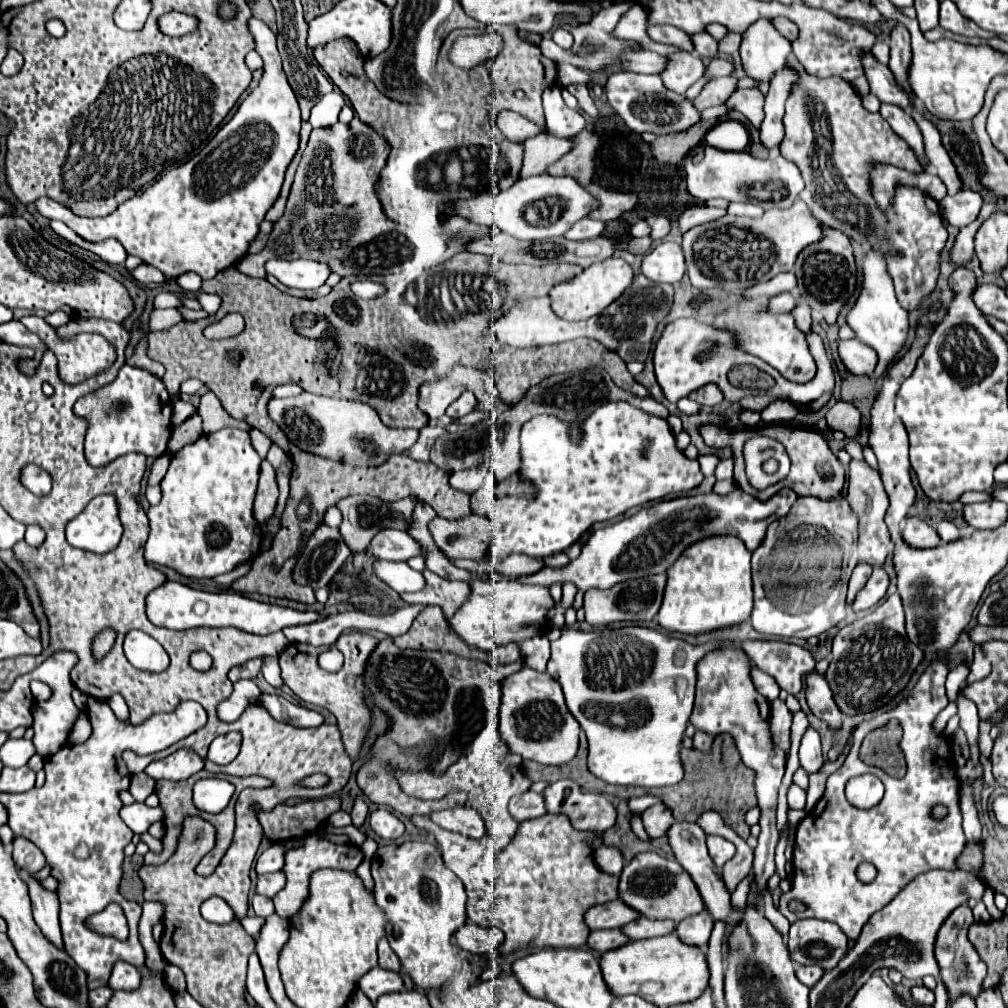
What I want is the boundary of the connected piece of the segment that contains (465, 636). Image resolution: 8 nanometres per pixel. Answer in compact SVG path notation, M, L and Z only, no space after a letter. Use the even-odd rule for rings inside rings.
M471 581L471 595L463 603L463 609L455 613L453 619L449 619L449 625L453 631L469 645L485 651L493 651L499 645L507 643L523 643L525 639L531 639L547 625L547 611L555 605L549 587L545 585L521 585L515 581L501 581L501 583L489 583L489 581Z

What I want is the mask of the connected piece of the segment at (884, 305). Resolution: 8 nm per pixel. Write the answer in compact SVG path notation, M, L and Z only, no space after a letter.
M869 251L865 255L865 261L863 261L863 289L861 289L861 295L859 295L855 307L847 315L847 323L855 331L859 341L867 343L869 347L873 347L877 351L879 360L874 373L883 375L889 369L889 365L895 363L897 355L901 353L901 349L907 343L909 313L905 309L901 309L901 305L897 303L897 297L895 297L893 283L891 283L891 277L887 273L885 261L875 251Z

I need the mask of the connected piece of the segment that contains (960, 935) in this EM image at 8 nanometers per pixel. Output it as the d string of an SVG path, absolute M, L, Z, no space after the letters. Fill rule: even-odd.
M961 905L949 915L949 919L943 923L943 927L939 929L939 935L937 935L935 955L937 955L937 961L941 967L941 979L945 981L947 991L949 991L949 1001L955 1001L961 993L971 993L973 997L977 997L981 993L981 981L987 975L985 963L981 961L975 947L967 939L967 927L971 923L973 923L972 909L969 905Z

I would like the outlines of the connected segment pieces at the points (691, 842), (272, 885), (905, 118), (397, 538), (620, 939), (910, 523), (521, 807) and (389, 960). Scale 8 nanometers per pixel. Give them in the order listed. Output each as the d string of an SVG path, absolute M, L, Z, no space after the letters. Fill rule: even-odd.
M675 823L669 829L669 845L677 857L677 861L683 865L683 869L691 875L691 879L695 881L705 907L709 909L709 913L717 919L723 921L727 925L725 929L725 937L729 937L733 933L733 929L739 925L739 919L733 919L733 913L741 913L743 909L735 909L731 905L731 893L725 891L725 885L721 881L721 871L717 869L717 865L713 863L713 859L707 853L707 845L705 845L705 833L701 827L697 827L695 823Z
M283 871L271 873L271 875L259 875L259 879L257 879L257 893L265 895L269 899L273 895L277 895L283 887L285 887L285 875L283 875Z
M881 103L881 111L879 113L891 125L891 129L911 145L911 149L917 153L921 163L925 167L929 167L929 161L927 161L927 157L923 153L923 137L921 137L921 131L919 131L917 123L903 109L897 109L897 105Z
M383 529L369 545L369 555L385 561L407 561L409 557L423 555L425 549L409 533L397 529Z
M609 929L609 931L593 931L589 935L587 945L599 953L607 953L613 949L623 947L625 943L629 943L629 937L621 931L621 929Z
M917 517L907 519L903 539L913 549L933 549L933 547L937 547L941 543L941 539L937 537L935 529L929 527L925 521L921 521Z
M527 791L523 795L513 796L509 801L508 809L509 813L513 815L513 819L517 819L517 821L535 819L535 817L541 817L547 813L543 795L535 793L535 791Z
M383 937L383 941L377 943L377 955L379 955L379 959L377 959L377 965L379 965L379 967L389 969L389 971L399 971L399 969L401 969L399 959L397 959L395 953L391 951L389 943L385 941L385 937Z

